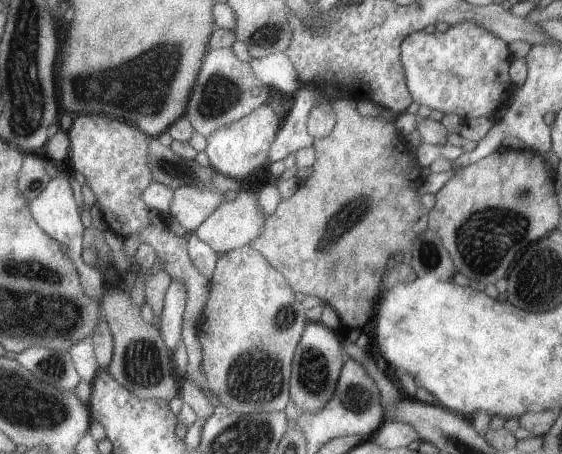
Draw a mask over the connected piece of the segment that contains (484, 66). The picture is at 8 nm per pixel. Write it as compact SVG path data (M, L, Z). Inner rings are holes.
M458 22L446 32L426 33L416 31L410 33L401 44L401 60L405 72L406 84L414 102L425 104L431 109L440 110L444 114L458 114L469 121L480 116L493 117L494 112L508 102L514 92L514 84L509 75L512 61L509 43L488 32L474 22Z

